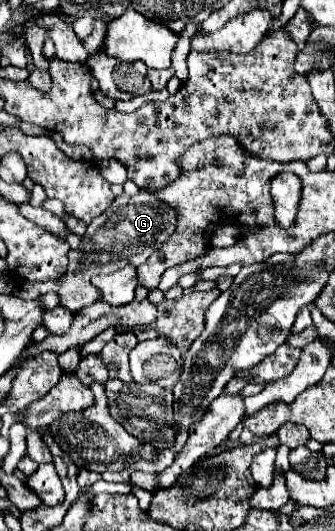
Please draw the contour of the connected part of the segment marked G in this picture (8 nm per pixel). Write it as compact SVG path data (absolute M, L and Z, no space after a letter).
M142 189L138 195L128 197L128 195L118 195L110 209L102 213L98 219L94 219L86 233L82 235L80 247L68 251L70 259L70 271L66 271L66 277L60 279L60 299L62 305L74 313L82 311L84 307L96 303L100 300L100 291L92 285L89 280L92 275L108 273L122 269L128 265L128 259L132 255L142 255L142 247L146 245L160 245L168 241L176 229L176 209L172 205L164 205L154 193Z

